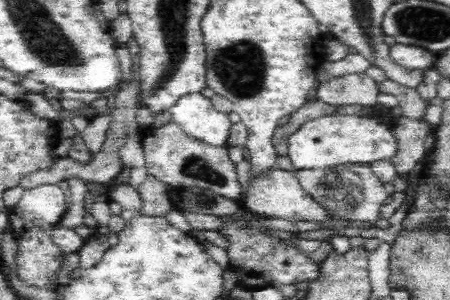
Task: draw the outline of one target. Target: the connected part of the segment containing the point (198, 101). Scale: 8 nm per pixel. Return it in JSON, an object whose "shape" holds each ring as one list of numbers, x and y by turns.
{"shape":[[193,93,181,97,169,111,173,121,190,140,209,148,229,151,232,126,229,116,218,112,204,95]]}

